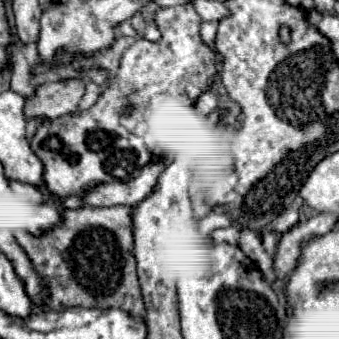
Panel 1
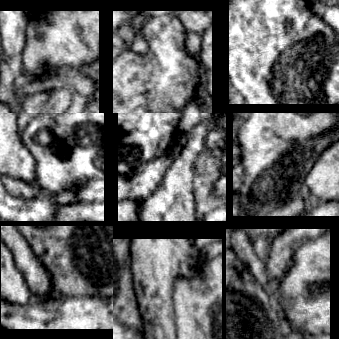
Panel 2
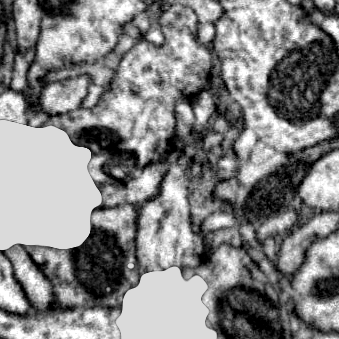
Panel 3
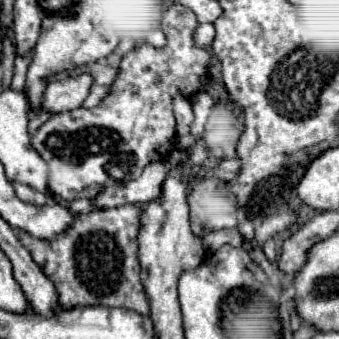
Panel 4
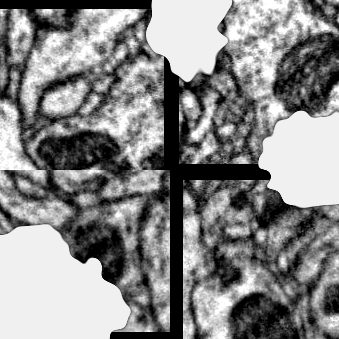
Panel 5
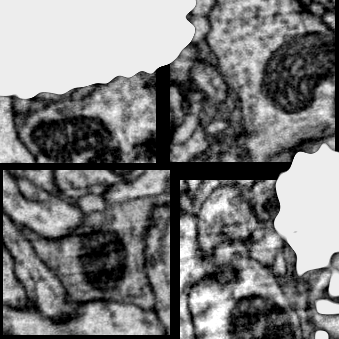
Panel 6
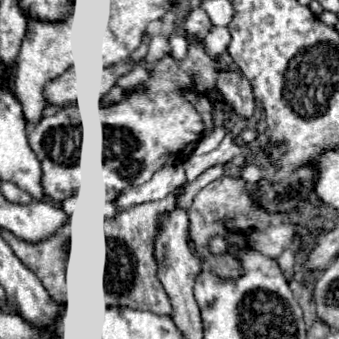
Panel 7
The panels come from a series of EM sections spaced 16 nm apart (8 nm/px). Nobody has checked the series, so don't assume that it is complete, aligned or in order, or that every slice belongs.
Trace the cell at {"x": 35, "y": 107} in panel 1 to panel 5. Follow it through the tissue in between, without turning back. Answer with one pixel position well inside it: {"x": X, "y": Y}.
{"x": 66, "y": 100}

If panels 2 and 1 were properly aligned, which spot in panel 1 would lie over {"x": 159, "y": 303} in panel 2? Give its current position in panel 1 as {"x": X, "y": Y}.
{"x": 163, "y": 290}

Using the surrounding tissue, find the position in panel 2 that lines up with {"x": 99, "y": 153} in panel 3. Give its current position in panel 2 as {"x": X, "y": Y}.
{"x": 90, "y": 147}

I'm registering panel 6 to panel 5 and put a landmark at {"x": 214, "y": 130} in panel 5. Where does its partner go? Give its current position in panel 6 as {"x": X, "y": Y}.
{"x": 200, "y": 128}

